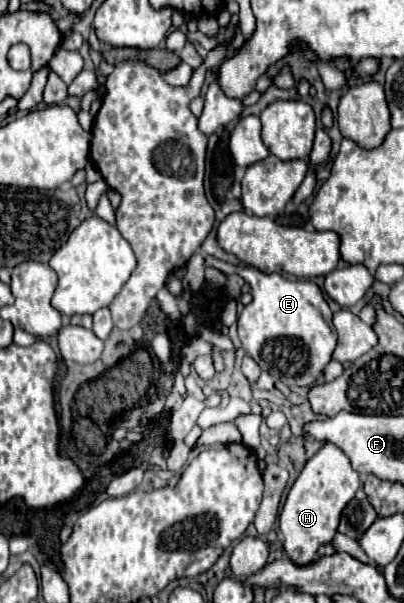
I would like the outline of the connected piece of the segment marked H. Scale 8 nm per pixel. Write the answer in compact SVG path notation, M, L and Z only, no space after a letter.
M325 443L315 457L307 461L295 485L291 487L287 501L281 509L281 527L279 535L283 541L283 553L295 565L311 565L317 561L319 547L333 541L341 511L355 497L355 491L361 487L357 471L353 471L345 453L333 443Z

